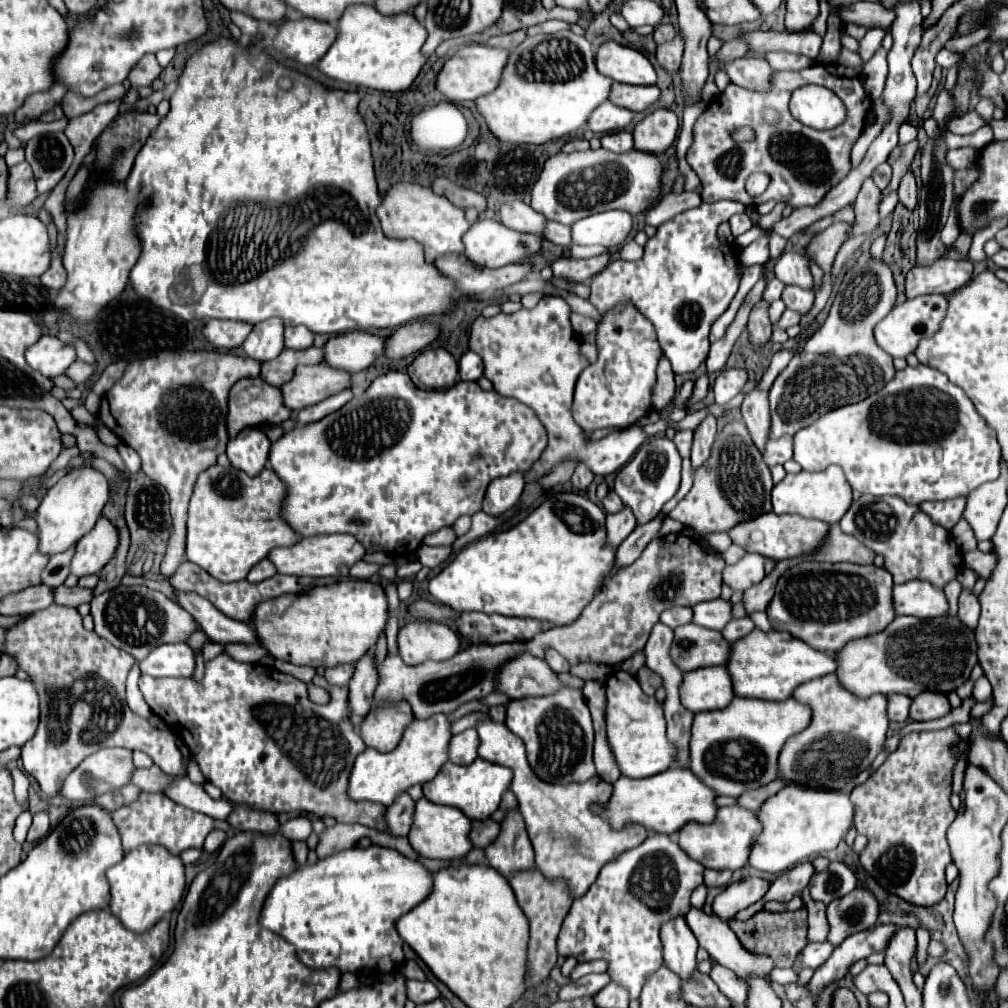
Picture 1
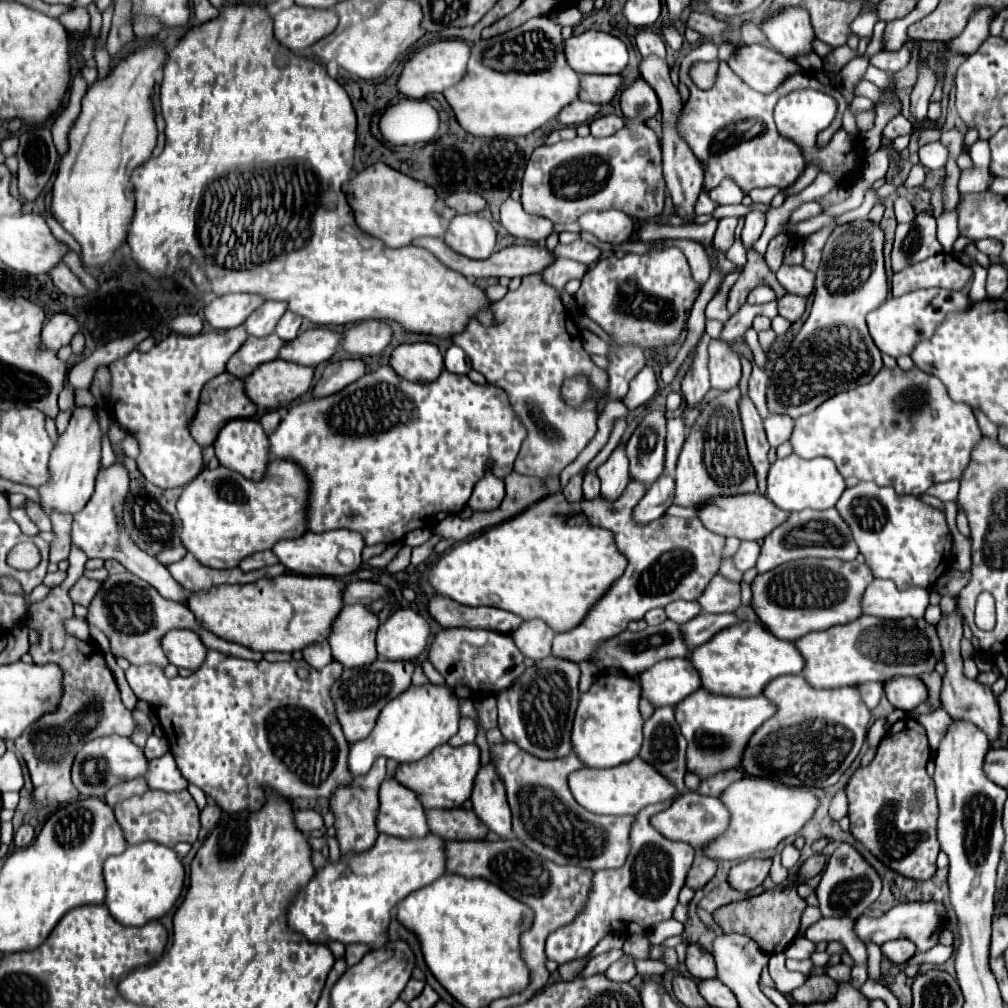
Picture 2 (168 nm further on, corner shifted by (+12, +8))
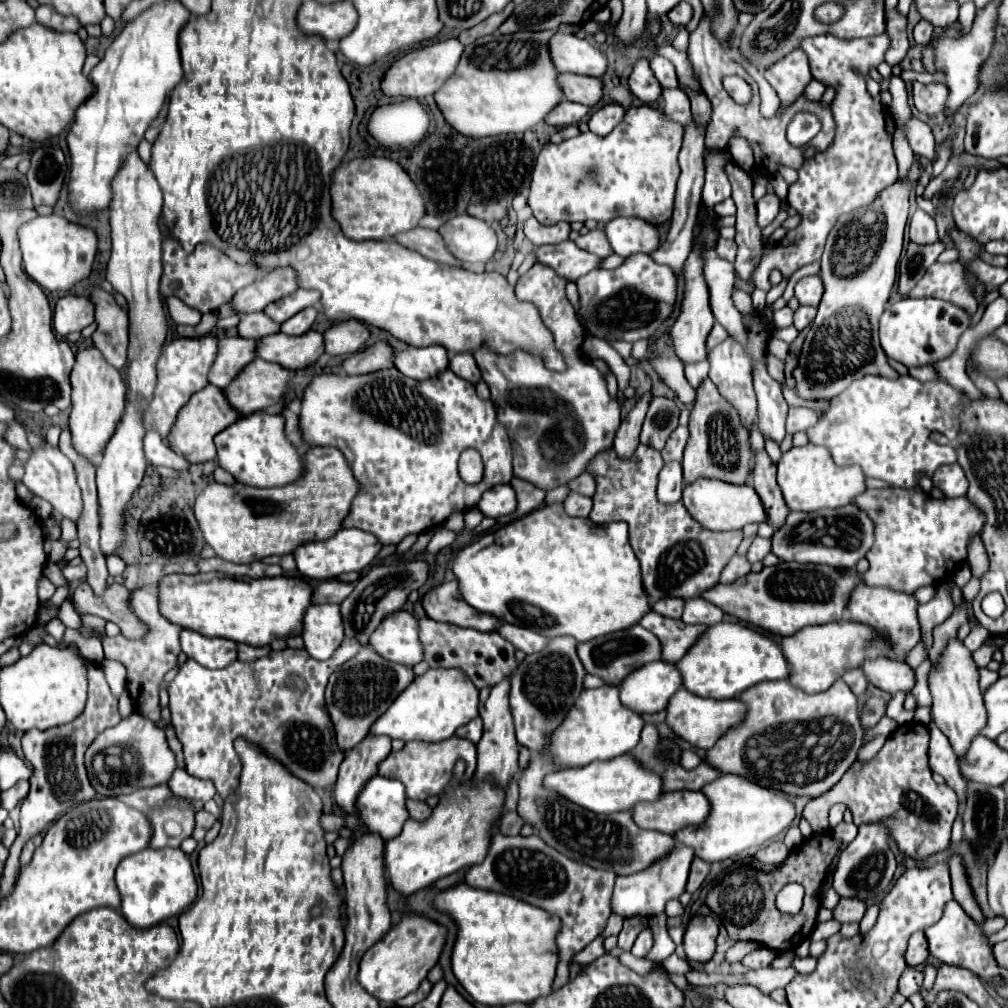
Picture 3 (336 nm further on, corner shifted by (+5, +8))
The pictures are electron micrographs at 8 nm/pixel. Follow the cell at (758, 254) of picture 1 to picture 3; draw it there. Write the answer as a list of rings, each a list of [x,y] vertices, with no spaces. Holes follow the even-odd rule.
[[[764,195],[756,203],[756,209],[758,209],[758,227],[764,229],[778,215],[778,211],[780,211],[780,199],[776,195]]]

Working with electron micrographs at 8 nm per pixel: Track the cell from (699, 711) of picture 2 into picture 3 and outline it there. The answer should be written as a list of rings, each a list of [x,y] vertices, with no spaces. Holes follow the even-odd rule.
[[[680,689],[676,691],[676,695],[672,695],[670,703],[668,703],[668,725],[672,727],[672,731],[676,735],[680,735],[684,741],[688,741],[694,749],[704,749],[708,751],[710,747],[714,747],[714,743],[724,737],[724,733],[728,733],[732,727],[740,727],[740,723],[744,723],[748,707],[746,703],[742,703],[740,699],[706,699],[700,695],[690,693],[688,689]]]

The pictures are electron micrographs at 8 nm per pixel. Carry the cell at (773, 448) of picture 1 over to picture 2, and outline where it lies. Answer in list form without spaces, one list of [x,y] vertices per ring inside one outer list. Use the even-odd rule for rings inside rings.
[[[769,415],[763,421],[765,427],[765,435],[771,447],[779,447],[781,443],[785,443],[791,437],[791,431],[795,427],[795,421],[787,415]]]

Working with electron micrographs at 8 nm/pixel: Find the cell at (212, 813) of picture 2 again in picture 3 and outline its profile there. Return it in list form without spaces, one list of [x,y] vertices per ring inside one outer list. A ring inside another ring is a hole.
[[[198,811],[196,813],[196,829],[194,829],[194,839],[198,841],[198,843],[202,843],[202,839],[204,839],[204,833],[212,827],[216,823],[216,817],[212,815],[212,813],[208,813],[208,811]]]

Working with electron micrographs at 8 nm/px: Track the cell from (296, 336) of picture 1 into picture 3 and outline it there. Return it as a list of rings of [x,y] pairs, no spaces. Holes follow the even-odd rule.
[[[306,307],[306,309],[302,309],[300,313],[296,313],[294,317],[290,317],[288,321],[284,321],[284,325],[280,327],[280,331],[282,333],[286,333],[286,335],[302,335],[302,333],[306,333],[308,329],[310,329],[310,325],[314,323],[314,319],[316,319],[316,307]]]

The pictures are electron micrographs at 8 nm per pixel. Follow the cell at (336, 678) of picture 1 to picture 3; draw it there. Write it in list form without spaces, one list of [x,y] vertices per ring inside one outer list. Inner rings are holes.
[[[312,605],[306,611],[302,639],[314,659],[330,659],[344,639],[342,631],[338,605]]]

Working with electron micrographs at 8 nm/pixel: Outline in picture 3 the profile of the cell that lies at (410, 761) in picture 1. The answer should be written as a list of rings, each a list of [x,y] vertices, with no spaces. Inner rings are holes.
[[[428,669],[416,677],[404,693],[388,707],[388,711],[372,725],[372,735],[388,735],[390,739],[438,743],[450,739],[454,731],[478,715],[478,689],[472,687],[460,671],[454,669]]]

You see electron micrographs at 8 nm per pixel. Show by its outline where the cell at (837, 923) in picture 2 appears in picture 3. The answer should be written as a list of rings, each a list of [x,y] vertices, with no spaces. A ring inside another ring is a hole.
[[[840,899],[840,903],[834,909],[834,919],[844,925],[844,923],[860,923],[860,919],[866,913],[866,903],[860,899]]]

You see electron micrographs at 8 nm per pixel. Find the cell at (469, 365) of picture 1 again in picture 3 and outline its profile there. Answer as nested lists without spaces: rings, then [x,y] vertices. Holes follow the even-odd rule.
[[[456,353],[450,359],[450,369],[460,375],[462,379],[470,381],[470,383],[478,383],[480,381],[480,369],[472,357],[472,353]]]

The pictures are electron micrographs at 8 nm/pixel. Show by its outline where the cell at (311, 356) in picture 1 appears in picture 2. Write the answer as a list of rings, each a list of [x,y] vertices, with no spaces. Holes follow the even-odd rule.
[[[275,333],[257,339],[257,337],[247,337],[247,341],[241,345],[241,349],[227,361],[225,371],[237,379],[247,377],[257,365],[267,363],[271,359],[277,359],[279,349],[285,345]]]

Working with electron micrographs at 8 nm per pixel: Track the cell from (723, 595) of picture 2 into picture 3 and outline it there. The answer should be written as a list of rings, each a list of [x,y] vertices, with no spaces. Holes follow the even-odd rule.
[[[734,555],[730,559],[730,563],[724,567],[724,571],[720,575],[720,583],[722,585],[730,585],[730,583],[734,583],[736,579],[740,579],[740,577],[744,577],[748,573],[750,573],[750,563],[746,561],[746,557]]]

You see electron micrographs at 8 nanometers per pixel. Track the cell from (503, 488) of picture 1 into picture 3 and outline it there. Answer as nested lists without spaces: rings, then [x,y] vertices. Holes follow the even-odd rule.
[[[496,485],[482,495],[478,509],[486,517],[494,517],[494,519],[502,515],[510,515],[516,509],[516,495],[510,485]]]

